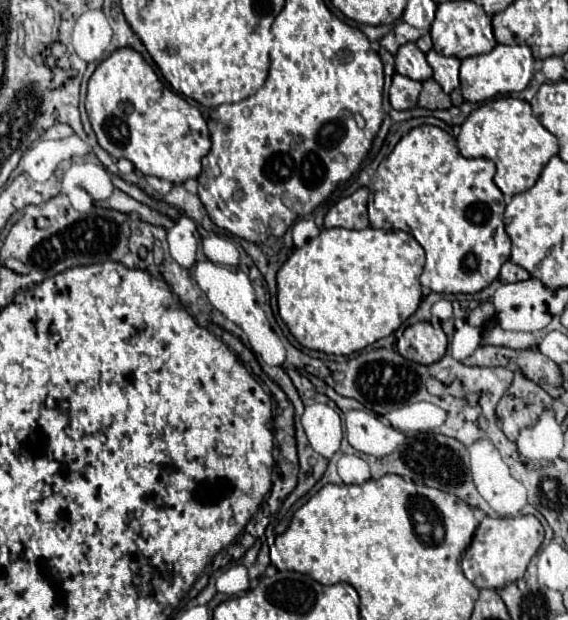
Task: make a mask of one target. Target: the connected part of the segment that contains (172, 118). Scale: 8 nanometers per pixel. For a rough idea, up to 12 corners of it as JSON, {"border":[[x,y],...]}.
{"border":[[130,47],[88,81],[102,149],[142,175],[194,179],[202,113]]}

